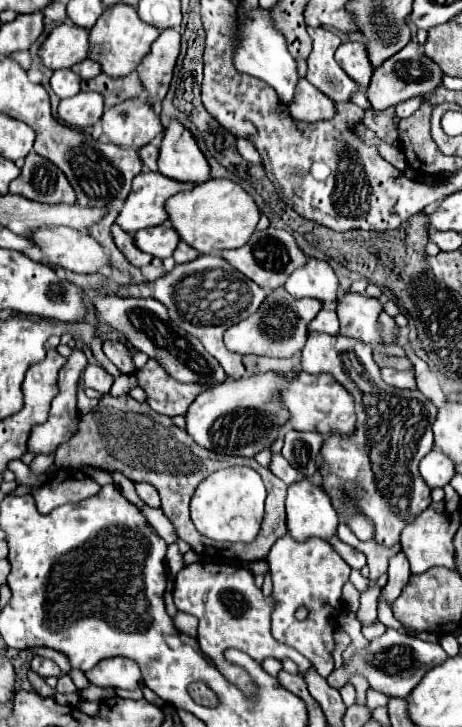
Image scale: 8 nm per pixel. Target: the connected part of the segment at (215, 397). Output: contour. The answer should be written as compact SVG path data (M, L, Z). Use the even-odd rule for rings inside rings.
M276 372L266 374L254 374L254 376L242 376L240 380L226 380L220 386L208 386L194 404L190 404L186 412L186 432L198 442L198 446L206 450L214 450L216 454L228 454L228 456L256 456L260 450L270 448L272 442L278 438L278 428L286 424L288 412L278 402L278 392L284 386L284 380Z

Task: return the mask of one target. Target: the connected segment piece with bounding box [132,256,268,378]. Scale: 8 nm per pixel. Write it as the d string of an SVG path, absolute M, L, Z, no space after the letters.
M200 256L194 262L180 264L164 278L134 286L132 296L150 296L160 300L168 308L172 322L176 322L178 326L182 326L182 330L196 336L204 344L206 352L210 352L224 366L224 372L228 376L240 378L244 374L242 362L238 362L238 354L226 350L222 336L230 326L254 314L254 310L258 310L258 306L264 302L268 294L250 278L238 274L238 270L234 270L220 256Z

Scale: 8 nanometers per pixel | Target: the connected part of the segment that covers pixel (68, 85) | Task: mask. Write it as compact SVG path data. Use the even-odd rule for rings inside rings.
M70 68L54 72L52 78L50 78L50 86L52 86L54 94L56 94L60 100L78 94L78 92L80 92L80 82L82 82L82 80L78 78L78 74L74 74Z

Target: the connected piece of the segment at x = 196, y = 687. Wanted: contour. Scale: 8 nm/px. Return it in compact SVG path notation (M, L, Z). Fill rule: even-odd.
M194 682L194 684L190 684L190 694L192 694L192 698L194 698L198 704L202 704L202 706L218 706L216 694L214 694L204 682Z

